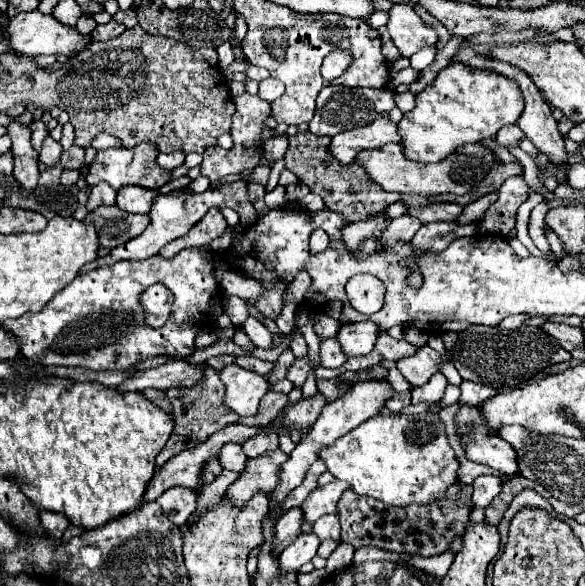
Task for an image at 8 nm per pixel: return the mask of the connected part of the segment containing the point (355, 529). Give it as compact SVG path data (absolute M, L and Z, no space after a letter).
M456 480L456 484L448 486L448 492L444 498L432 504L412 504L412 520L410 520L406 506L396 508L380 500L358 496L352 490L346 490L340 498L342 542L352 544L354 548L376 546L398 554L422 554L422 556L442 554L446 552L452 538L462 534L464 524L468 522L468 514L472 510L470 494L472 494L472 486Z

